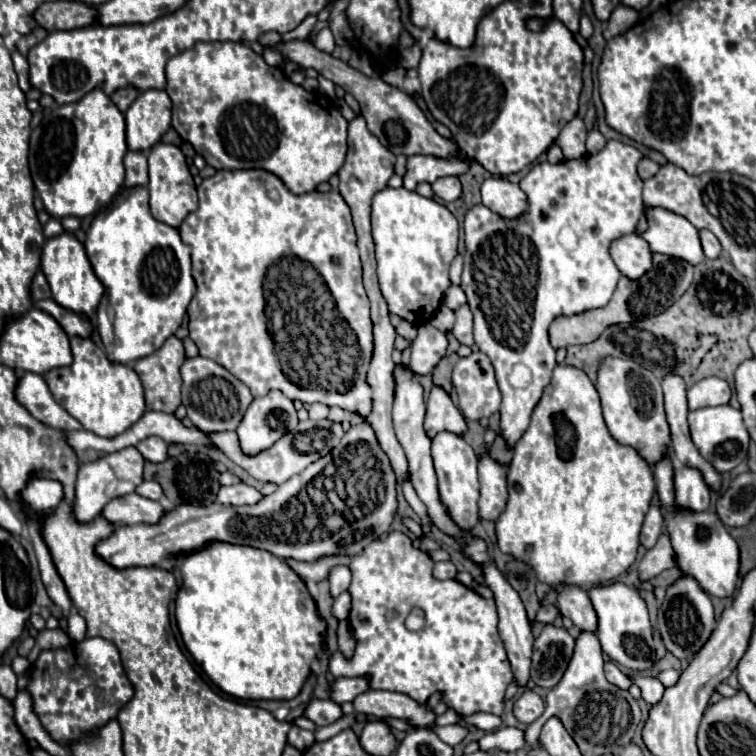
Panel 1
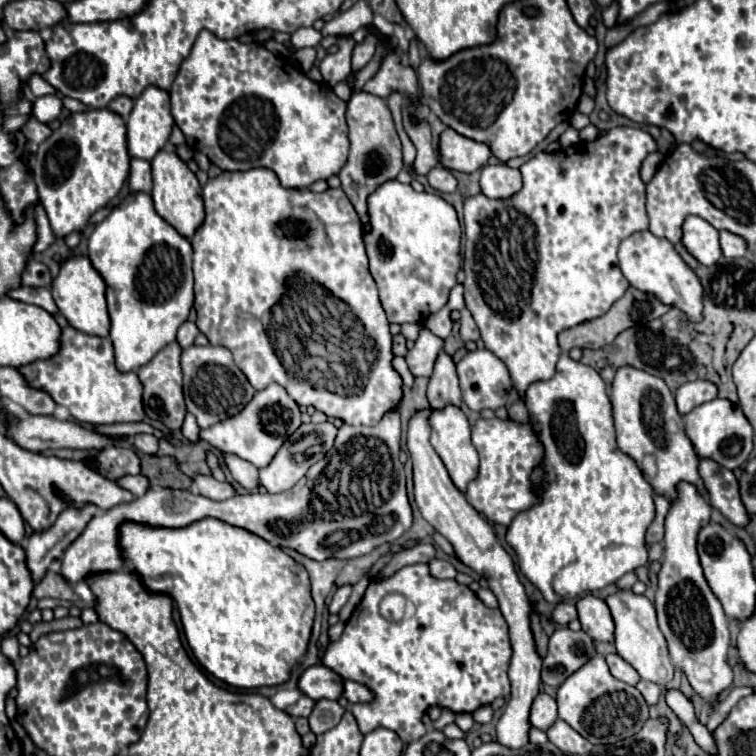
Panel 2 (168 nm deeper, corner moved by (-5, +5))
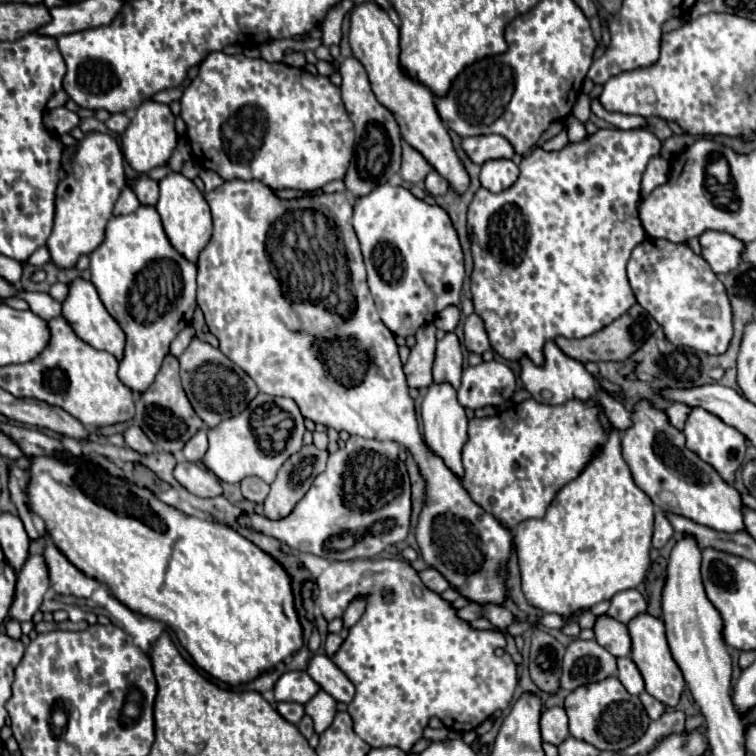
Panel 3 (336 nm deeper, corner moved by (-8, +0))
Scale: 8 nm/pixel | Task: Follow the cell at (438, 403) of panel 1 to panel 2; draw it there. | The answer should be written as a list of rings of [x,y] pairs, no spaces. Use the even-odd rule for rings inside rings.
[[[441,350],[435,360],[435,370],[429,378],[427,398],[433,408],[443,408],[445,404],[461,406],[461,392],[459,392],[455,362],[451,354],[447,354],[445,350]]]

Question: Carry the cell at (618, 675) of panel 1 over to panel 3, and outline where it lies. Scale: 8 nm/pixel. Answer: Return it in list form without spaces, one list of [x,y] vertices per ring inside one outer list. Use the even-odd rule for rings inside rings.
[[[618,657],[618,673],[616,673],[616,677],[626,687],[628,693],[640,695],[644,691],[644,679],[642,679],[638,667],[634,665],[634,661],[630,657]]]

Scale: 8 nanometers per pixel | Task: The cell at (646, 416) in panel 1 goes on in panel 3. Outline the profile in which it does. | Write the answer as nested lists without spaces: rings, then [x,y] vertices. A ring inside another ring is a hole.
[[[640,399],[634,405],[632,427],[622,433],[622,457],[632,471],[634,483],[664,511],[688,517],[718,531],[736,533],[744,529],[740,493],[726,485],[712,465],[700,461],[696,453],[684,447],[684,433],[678,431],[668,421],[668,415],[656,409],[648,399]]]

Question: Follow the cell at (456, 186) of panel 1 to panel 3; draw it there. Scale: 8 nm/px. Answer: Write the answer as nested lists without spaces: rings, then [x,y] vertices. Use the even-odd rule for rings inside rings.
[[[436,171],[428,173],[428,177],[426,177],[426,191],[430,195],[434,195],[434,197],[446,195],[448,189],[450,189],[450,185],[448,185],[448,181],[444,181],[444,177],[440,177],[440,173],[436,173]]]

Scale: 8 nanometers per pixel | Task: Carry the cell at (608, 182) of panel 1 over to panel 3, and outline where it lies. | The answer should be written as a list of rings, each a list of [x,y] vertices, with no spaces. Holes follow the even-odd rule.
[[[598,129],[596,135],[590,135],[580,143],[568,143],[562,151],[548,153],[544,149],[536,149],[530,157],[520,161],[520,177],[510,189],[496,195],[484,187],[476,191],[468,207],[468,237],[472,243],[472,259],[474,259],[474,269],[470,275],[470,291],[472,291],[474,313],[484,321],[492,351],[496,351],[506,361],[520,363],[520,357],[528,357],[534,365],[544,365],[544,341],[554,341],[556,337],[566,339],[588,337],[606,327],[608,323],[612,323],[614,319],[618,319],[620,315],[624,315],[636,303],[636,297],[626,279],[626,263],[630,259],[632,249],[646,239],[646,229],[640,221],[640,203],[642,203],[640,181],[648,161],[658,153],[660,153],[660,139],[646,129],[630,129],[630,131]]]

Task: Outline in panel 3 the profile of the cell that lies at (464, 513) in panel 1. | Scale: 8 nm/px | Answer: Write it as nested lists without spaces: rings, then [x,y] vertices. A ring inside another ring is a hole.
[[[432,383],[428,389],[428,395],[424,397],[422,403],[422,423],[424,423],[424,437],[428,449],[444,461],[444,465],[458,477],[464,477],[464,467],[462,467],[462,447],[464,441],[468,441],[468,417],[464,413],[464,407],[456,399],[456,391],[452,385],[436,385]]]

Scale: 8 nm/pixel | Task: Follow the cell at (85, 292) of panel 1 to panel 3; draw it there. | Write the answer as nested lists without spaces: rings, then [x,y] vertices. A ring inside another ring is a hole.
[[[78,277],[78,279],[74,279],[70,283],[68,297],[62,303],[62,317],[68,321],[68,325],[74,329],[74,333],[82,341],[90,343],[96,349],[112,353],[116,359],[122,359],[122,353],[124,353],[124,331],[112,319],[112,315],[106,311],[104,303],[98,297],[98,289],[92,285],[92,281],[86,281],[86,279]]]

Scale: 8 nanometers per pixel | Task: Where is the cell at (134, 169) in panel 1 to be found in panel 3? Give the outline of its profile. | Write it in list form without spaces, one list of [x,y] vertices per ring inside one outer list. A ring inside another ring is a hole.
[[[140,175],[134,185],[134,193],[142,205],[156,205],[158,201],[158,183],[148,175]]]

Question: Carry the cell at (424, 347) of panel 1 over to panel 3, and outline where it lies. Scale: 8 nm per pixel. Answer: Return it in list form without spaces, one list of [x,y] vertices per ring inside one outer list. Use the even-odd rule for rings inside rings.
[[[422,325],[416,333],[416,345],[410,351],[404,373],[410,387],[430,387],[432,385],[432,363],[436,351],[436,325]]]

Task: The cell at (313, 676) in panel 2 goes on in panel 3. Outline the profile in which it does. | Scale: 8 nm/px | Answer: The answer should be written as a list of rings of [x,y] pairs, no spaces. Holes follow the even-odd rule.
[[[288,671],[284,673],[276,687],[274,697],[276,701],[296,701],[296,703],[308,703],[316,693],[320,691],[320,685],[308,677],[306,671]]]

